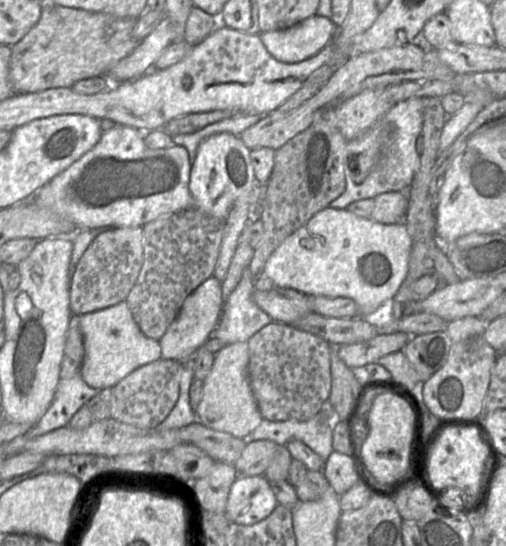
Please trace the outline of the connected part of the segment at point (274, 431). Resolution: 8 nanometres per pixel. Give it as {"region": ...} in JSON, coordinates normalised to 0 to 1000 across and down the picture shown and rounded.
{"region":[[[650,733],[642,734],[634,753],[607,771],[518,767],[514,778],[480,806],[486,813],[506,806],[534,806],[549,815],[565,815],[577,806],[593,806],[644,846],[660,826],[656,799],[664,769],[660,751],[654,764],[644,758],[650,740]]]}

